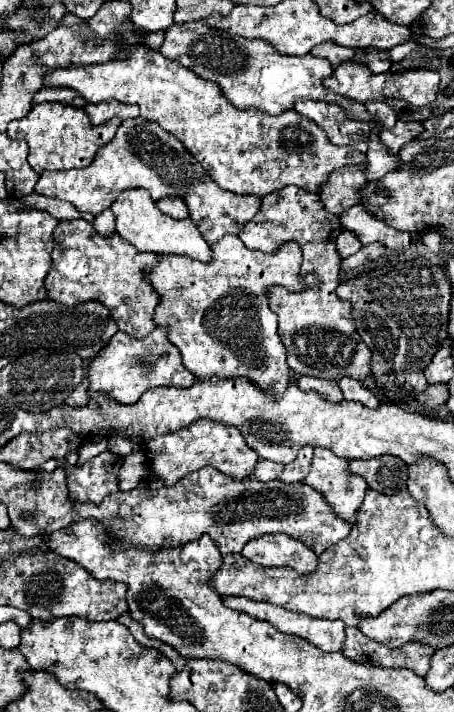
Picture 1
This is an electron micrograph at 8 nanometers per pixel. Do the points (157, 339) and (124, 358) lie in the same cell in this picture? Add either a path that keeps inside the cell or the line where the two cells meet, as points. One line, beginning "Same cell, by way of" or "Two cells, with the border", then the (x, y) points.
Same cell, by way of (159, 348)

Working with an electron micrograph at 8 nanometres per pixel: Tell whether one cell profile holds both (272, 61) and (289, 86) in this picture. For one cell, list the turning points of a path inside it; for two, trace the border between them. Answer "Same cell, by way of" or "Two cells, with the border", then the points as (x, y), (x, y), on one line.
Same cell, by way of (282, 74)

